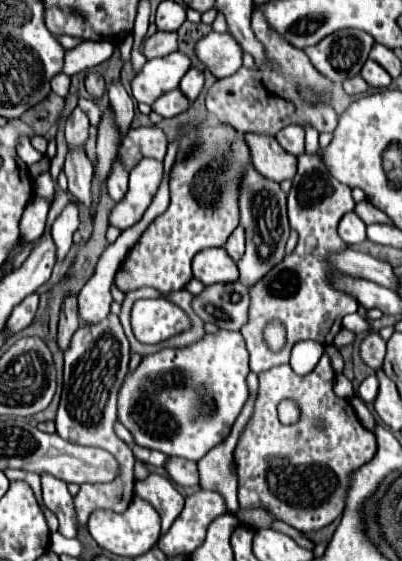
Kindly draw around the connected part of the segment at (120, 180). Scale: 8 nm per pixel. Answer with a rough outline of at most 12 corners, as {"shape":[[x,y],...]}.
{"shape":[[118,154],[106,178],[108,194],[114,202],[128,190],[128,170]]}

